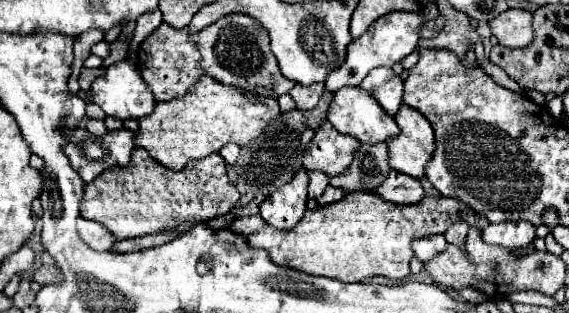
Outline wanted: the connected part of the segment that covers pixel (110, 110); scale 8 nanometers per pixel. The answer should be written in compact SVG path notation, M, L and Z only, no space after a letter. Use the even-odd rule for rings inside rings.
M128 60L112 64L102 76L98 76L92 82L92 96L94 96L94 102L106 112L106 116L112 116L118 120L144 118L144 116L152 114L152 110L156 106L156 98L154 98L152 90L146 86L146 82L142 80L138 66Z

